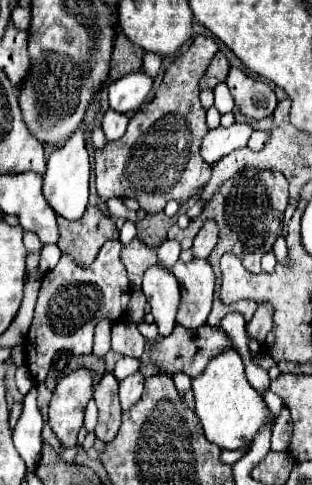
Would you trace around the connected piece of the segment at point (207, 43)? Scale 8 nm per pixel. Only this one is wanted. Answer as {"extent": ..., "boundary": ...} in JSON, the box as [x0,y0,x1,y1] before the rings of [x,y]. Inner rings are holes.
{"extent":[95,34,217,214],"boundary":[[[203,34],[195,36],[189,50],[167,66],[161,86],[155,92],[155,98],[149,104],[141,106],[141,110],[137,110],[131,116],[125,136],[143,136],[143,138],[137,140],[137,144],[133,144],[129,148],[123,148],[121,142],[107,142],[103,150],[95,150],[95,178],[97,178],[97,192],[99,192],[101,202],[107,202],[109,198],[133,198],[141,204],[141,208],[147,214],[153,214],[153,212],[161,212],[169,200],[185,204],[199,188],[203,188],[209,182],[211,166],[199,154],[201,140],[209,130],[205,124],[205,108],[199,102],[199,80],[205,74],[207,64],[215,56],[215,52],[217,52],[217,44],[211,38],[207,38]],[[153,132],[155,134],[161,132],[159,136],[169,134],[171,138],[167,142],[149,142],[145,136],[149,136]]]}

